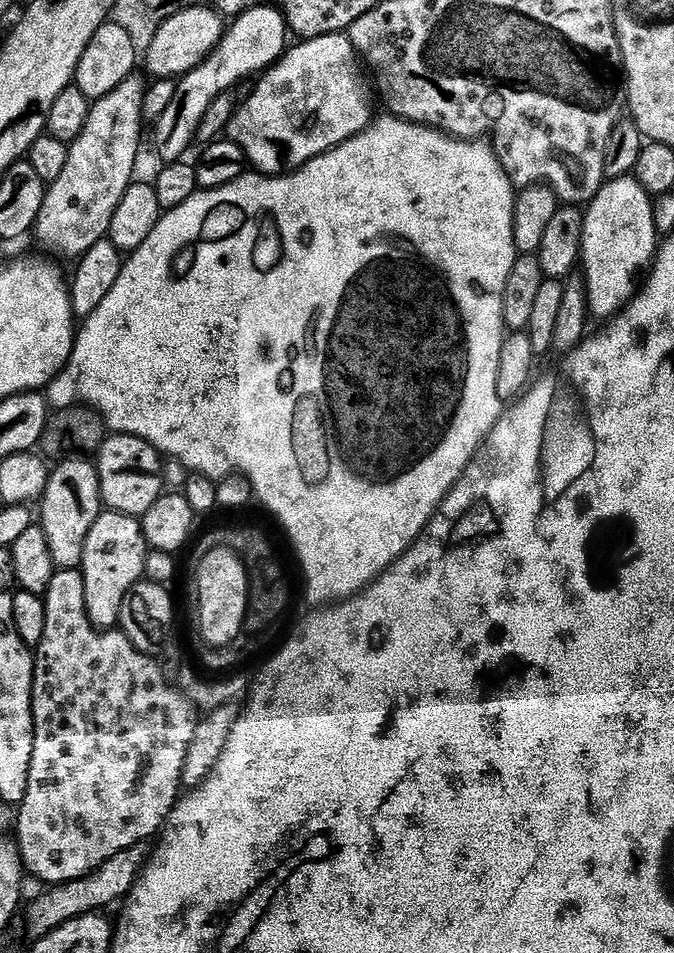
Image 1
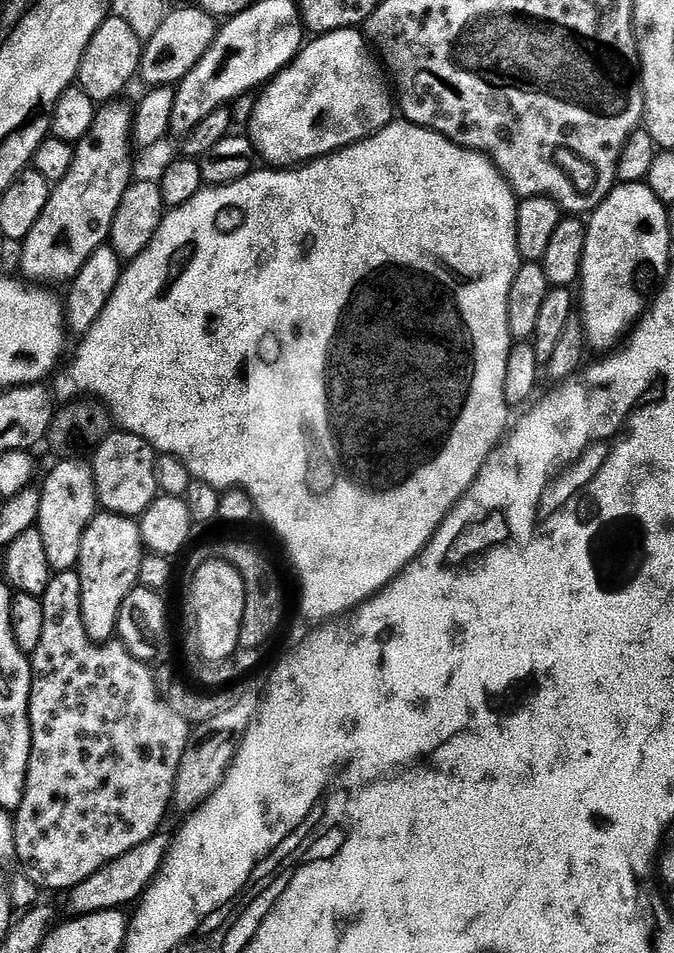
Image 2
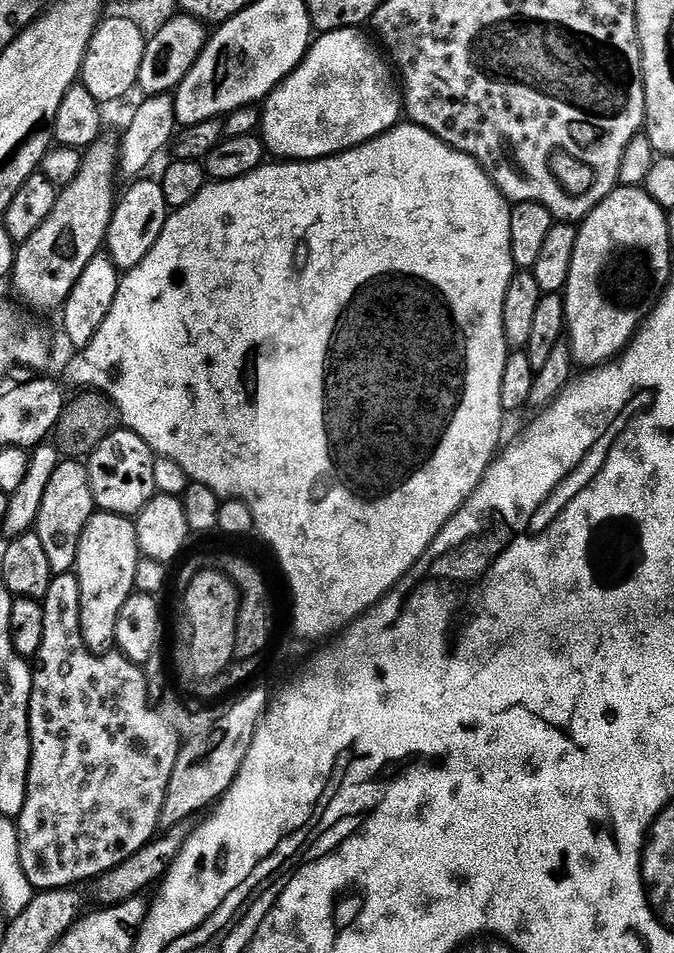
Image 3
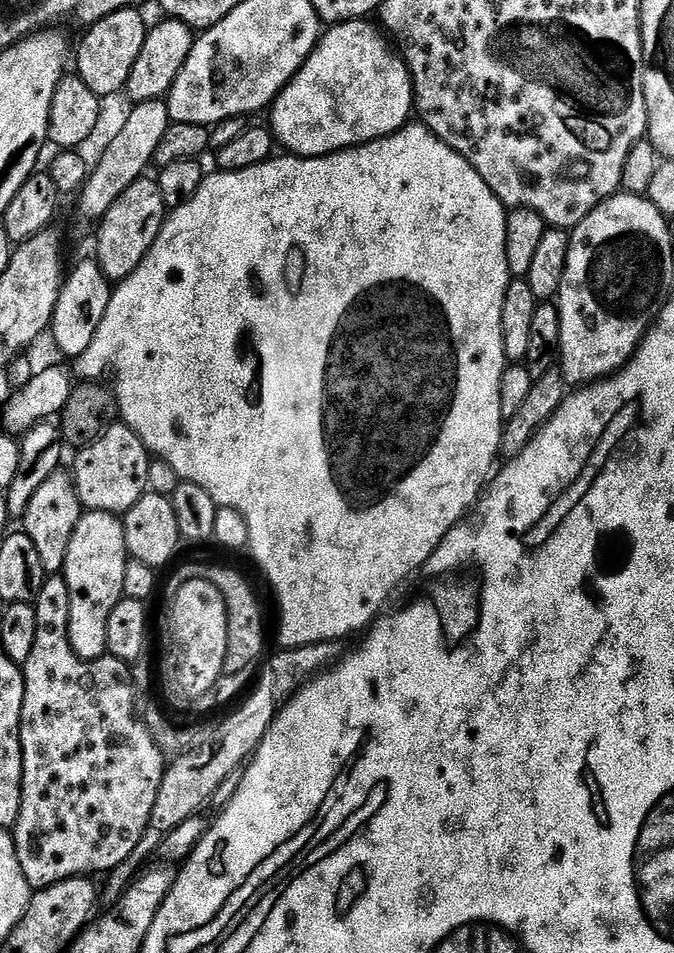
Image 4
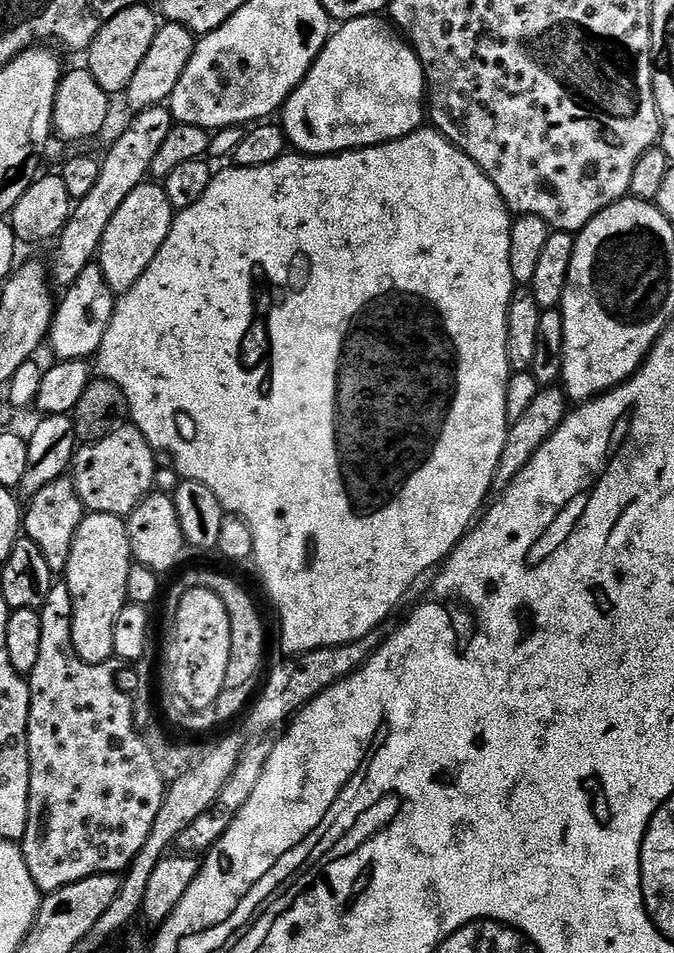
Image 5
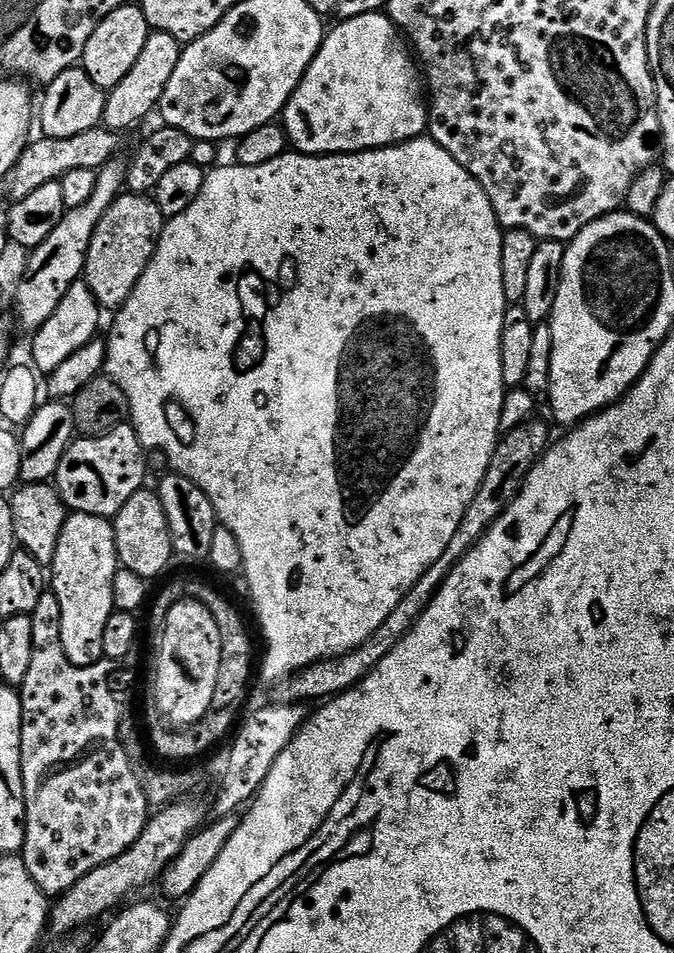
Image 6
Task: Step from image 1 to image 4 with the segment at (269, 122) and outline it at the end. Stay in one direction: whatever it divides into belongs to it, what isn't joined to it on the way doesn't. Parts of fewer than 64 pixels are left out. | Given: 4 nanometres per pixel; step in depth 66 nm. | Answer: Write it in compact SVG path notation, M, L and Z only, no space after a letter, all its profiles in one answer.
M357 18L355 20L347 20L345 24L331 25L321 35L320 41L316 44L316 49L308 56L307 62L303 64L292 81L276 97L270 108L270 113L272 112L270 131L278 141L279 147L280 144L284 147L281 149L287 150L294 156L330 156L343 152L345 148L355 148L369 144L372 140L385 139L390 134L401 131L404 125L409 123L411 116L408 115L413 115L414 112L414 93L412 91L412 75L408 73L408 65L404 63L404 58L399 51L386 39L385 33L375 23L373 23L374 25L368 23L372 22L364 18Z

